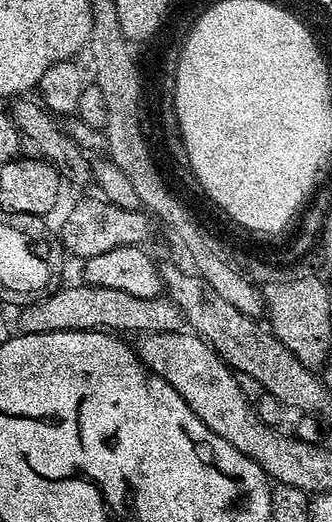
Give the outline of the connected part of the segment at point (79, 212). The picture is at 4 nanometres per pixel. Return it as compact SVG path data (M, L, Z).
M95 196L78 201L69 210L62 224L62 232L60 231L60 243L69 255L71 252L85 261L122 245L138 246L151 243L150 228L160 228L158 219L151 213L120 208L100 196Z

